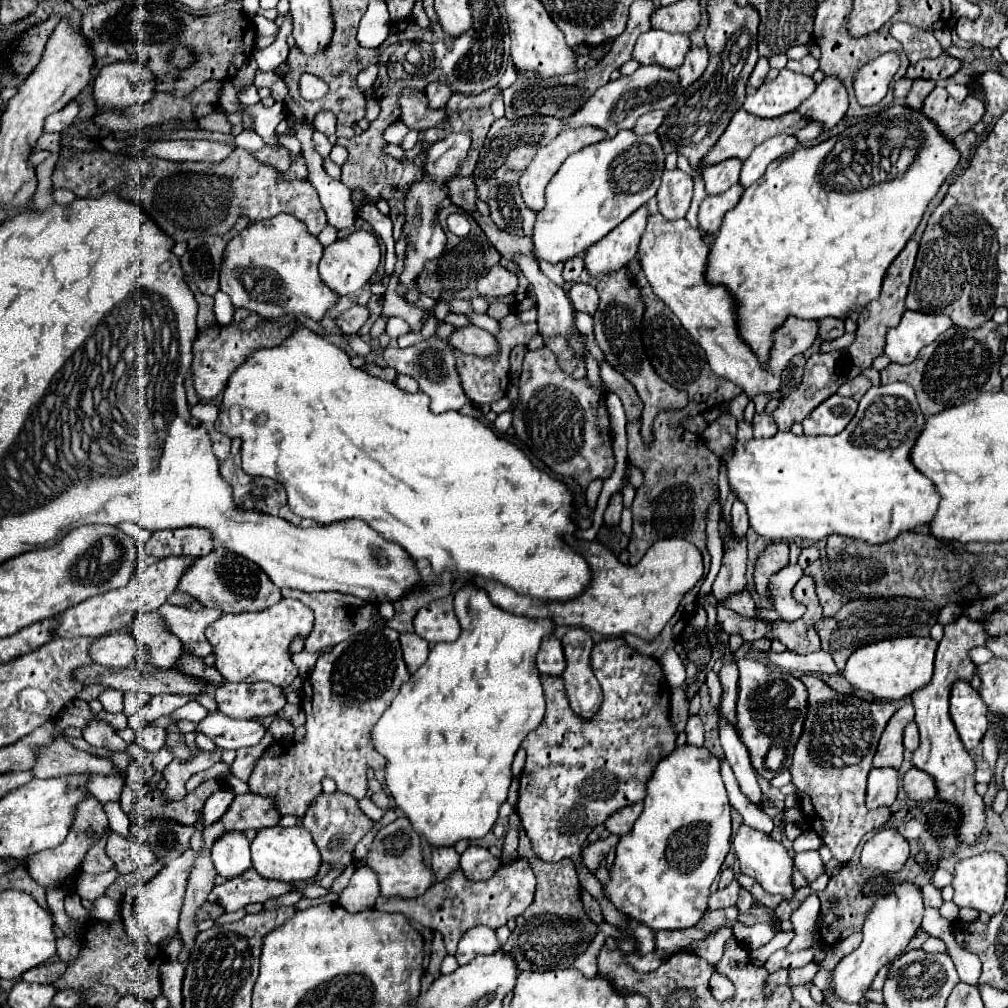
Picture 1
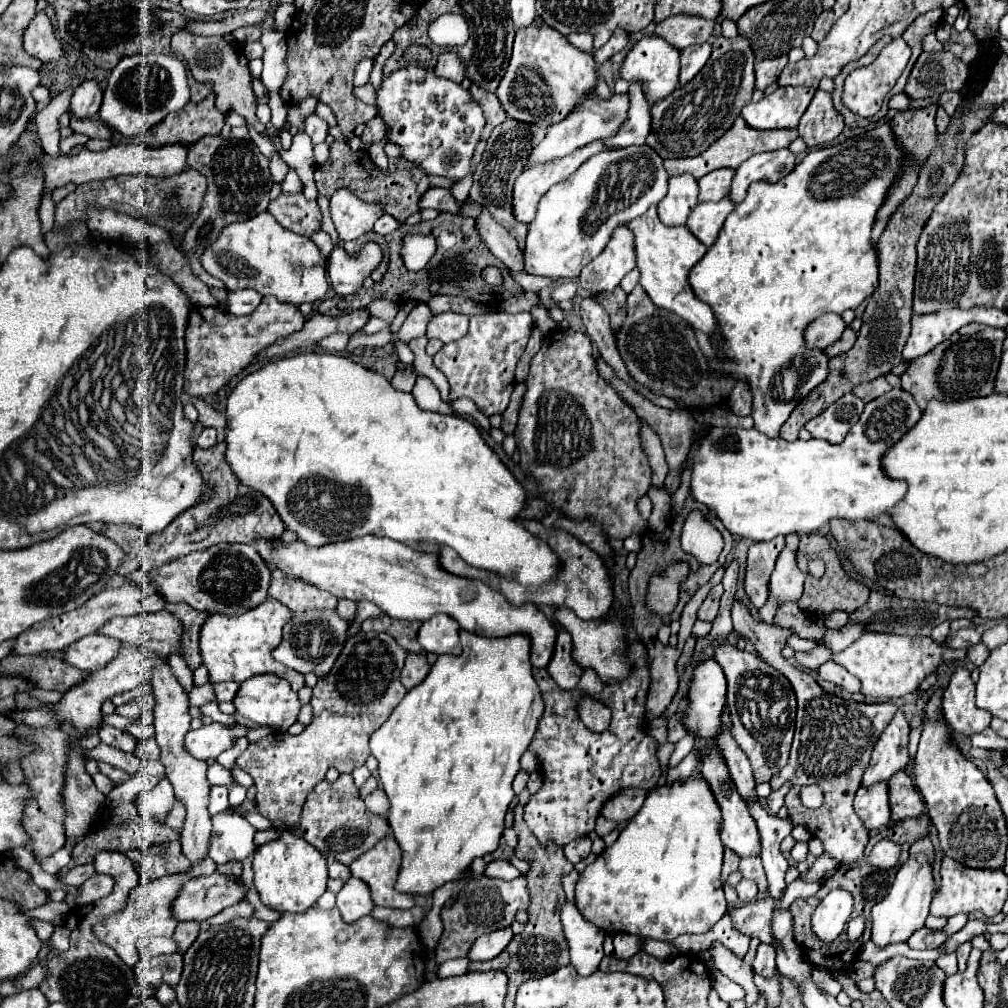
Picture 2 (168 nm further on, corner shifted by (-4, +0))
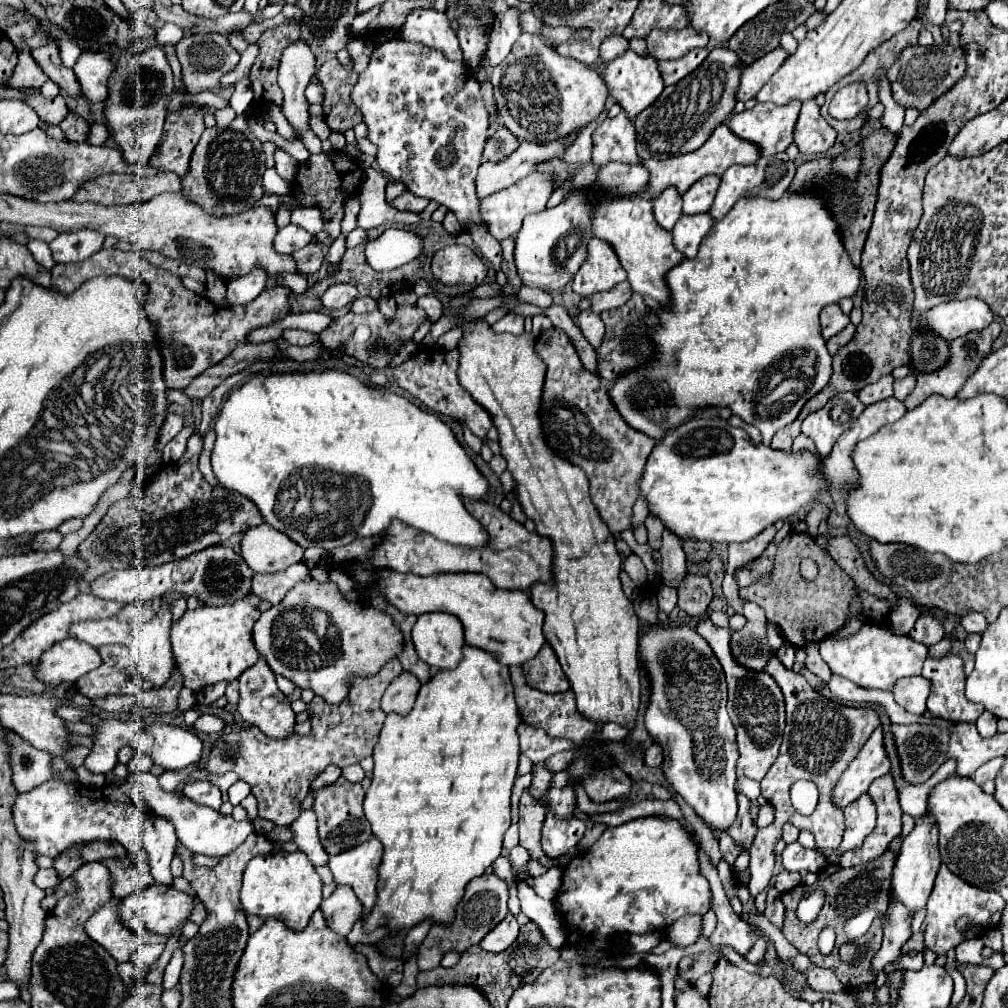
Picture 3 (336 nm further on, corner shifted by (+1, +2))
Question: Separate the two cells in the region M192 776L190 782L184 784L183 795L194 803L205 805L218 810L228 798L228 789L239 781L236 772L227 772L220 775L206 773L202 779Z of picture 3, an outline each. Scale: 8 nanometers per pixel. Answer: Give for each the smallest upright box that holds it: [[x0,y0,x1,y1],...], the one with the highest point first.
[[205,772,239,802],[183,776,223,810]]

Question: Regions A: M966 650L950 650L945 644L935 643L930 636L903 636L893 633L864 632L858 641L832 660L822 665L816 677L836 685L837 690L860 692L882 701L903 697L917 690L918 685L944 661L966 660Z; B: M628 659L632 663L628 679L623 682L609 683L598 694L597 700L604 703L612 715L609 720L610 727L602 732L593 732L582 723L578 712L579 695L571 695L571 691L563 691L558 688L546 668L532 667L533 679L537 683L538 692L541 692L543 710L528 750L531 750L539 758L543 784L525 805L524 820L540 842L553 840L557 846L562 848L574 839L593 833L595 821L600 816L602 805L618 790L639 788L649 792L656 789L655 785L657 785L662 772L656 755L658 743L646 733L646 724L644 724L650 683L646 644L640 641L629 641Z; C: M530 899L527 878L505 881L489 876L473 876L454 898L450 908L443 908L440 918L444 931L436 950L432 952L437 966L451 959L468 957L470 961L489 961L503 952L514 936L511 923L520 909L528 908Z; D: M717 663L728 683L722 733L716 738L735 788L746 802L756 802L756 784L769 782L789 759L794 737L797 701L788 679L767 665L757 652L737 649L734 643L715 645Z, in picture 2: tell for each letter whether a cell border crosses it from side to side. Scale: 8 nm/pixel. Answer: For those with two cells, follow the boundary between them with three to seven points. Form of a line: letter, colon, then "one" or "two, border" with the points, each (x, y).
A: two, border (832, 659), (834, 662), (844, 666), (857, 678), (860, 691)
B: one
C: two, border (509, 926), (480, 935), (472, 943), (467, 954), (468, 956)
D: two, border (727, 707), (731, 737), (748, 759), (751, 774), (756, 783)

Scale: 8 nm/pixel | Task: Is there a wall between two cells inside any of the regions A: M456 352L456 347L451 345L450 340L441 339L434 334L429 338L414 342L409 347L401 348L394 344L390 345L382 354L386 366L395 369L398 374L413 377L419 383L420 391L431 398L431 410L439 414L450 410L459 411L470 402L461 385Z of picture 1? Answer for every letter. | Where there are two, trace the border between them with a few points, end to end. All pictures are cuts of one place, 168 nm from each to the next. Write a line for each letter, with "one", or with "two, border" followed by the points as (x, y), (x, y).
A: one

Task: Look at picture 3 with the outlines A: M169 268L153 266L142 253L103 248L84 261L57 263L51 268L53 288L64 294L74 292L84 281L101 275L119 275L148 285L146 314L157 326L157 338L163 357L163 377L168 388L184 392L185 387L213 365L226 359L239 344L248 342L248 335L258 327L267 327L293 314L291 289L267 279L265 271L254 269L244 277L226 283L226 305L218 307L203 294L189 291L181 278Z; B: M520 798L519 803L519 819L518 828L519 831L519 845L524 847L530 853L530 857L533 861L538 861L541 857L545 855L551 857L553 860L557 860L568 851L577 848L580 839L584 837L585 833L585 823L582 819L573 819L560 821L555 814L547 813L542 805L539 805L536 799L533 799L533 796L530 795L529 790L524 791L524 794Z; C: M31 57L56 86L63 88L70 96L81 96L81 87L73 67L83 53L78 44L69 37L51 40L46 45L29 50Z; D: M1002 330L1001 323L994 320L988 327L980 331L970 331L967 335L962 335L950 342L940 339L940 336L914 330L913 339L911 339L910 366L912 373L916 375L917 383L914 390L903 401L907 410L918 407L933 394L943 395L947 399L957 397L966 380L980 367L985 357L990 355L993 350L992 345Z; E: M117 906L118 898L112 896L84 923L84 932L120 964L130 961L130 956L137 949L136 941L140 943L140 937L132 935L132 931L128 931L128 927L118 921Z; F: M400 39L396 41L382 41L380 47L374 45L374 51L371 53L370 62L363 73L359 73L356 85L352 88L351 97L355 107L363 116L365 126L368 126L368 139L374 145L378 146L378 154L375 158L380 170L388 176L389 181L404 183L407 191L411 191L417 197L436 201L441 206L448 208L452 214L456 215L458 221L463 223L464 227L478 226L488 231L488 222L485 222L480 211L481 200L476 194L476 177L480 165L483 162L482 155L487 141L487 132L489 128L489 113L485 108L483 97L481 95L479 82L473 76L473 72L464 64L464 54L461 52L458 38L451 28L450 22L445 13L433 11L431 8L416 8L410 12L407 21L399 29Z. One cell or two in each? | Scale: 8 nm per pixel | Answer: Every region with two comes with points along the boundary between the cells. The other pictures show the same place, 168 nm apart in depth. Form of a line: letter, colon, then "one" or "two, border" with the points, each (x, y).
A: two, border (270, 281), (250, 301), (227, 306)
B: two, border (547, 813), (540, 835), (540, 845), (545, 854)
C: two, border (57, 41), (60, 61), (72, 69)
D: two, border (949, 342), (948, 356), (944, 364), (930, 372), (918, 373), (916, 375)
E: one
F: two, border (400, 38), (422, 42), (441, 51), (449, 59), (463, 64)

